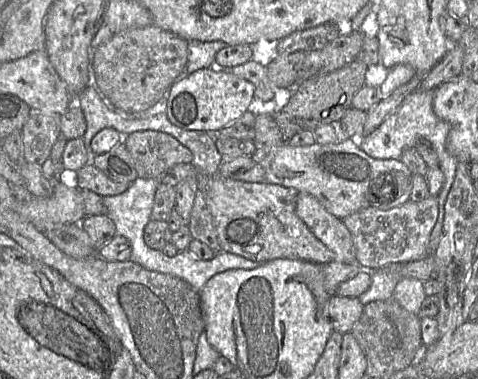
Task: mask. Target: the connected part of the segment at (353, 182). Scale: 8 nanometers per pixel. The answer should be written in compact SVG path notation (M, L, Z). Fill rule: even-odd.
M346 139L341 143L334 144L318 144L314 143L307 146L291 146L288 143L267 149L266 157L261 161L260 165L265 170L265 181L267 183L278 184L287 188L295 188L299 192L306 192L314 196L323 207L332 215L339 219L344 219L352 215L353 213L360 211L362 209L375 206L381 210L390 210L392 208L398 207L410 200L410 194L412 189L412 176L413 173L410 169L400 161L400 159L375 159L367 155L358 144L356 139ZM399 174L400 178L408 177L408 187L406 195L397 198L399 195L398 181L395 177ZM372 189L372 196L376 201L387 201L389 198L388 194L395 192L391 202L378 204L378 202L371 203L368 199L368 194Z

